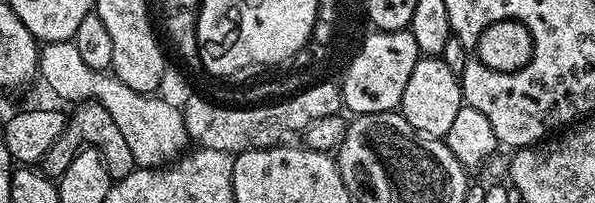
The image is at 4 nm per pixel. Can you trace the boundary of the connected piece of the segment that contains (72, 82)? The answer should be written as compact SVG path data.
M74 41L46 43L39 55L38 73L57 97L94 100L103 106L105 112L113 116L117 128L121 128L121 136L125 136L129 143L136 167L162 168L176 161L188 149L183 111L178 105L174 106L160 96L133 92L133 88L116 78L114 73L89 68L81 52L77 52Z

